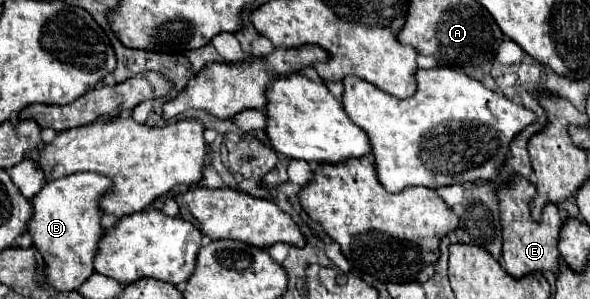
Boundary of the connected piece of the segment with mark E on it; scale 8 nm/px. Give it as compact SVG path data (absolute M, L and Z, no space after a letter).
M522 176L512 178L508 188L498 190L500 198L500 218L502 218L502 258L500 264L504 270L514 278L524 278L532 272L560 272L560 252L558 252L558 238L562 228L562 218L556 206L546 204L542 212L542 222L536 224L530 214L530 202L536 196L536 188Z

